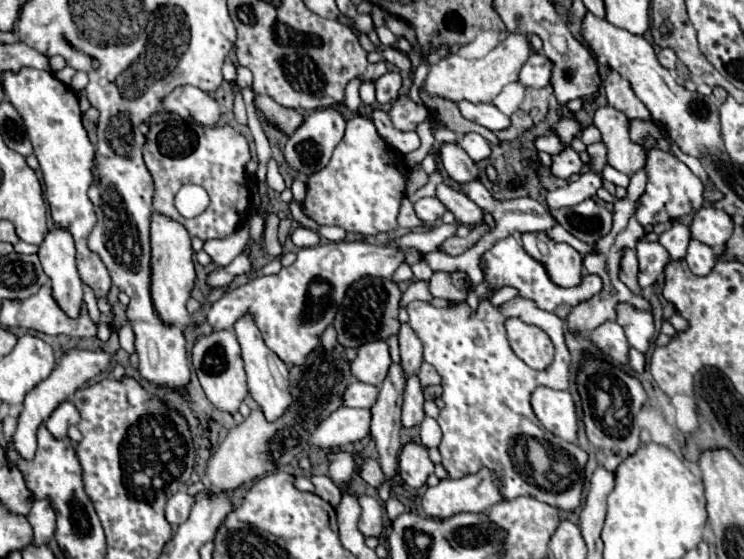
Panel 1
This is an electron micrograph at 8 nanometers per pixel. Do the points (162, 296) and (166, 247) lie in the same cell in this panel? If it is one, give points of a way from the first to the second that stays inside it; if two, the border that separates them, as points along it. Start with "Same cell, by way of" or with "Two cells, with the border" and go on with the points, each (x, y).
Same cell, by way of (160, 272)

